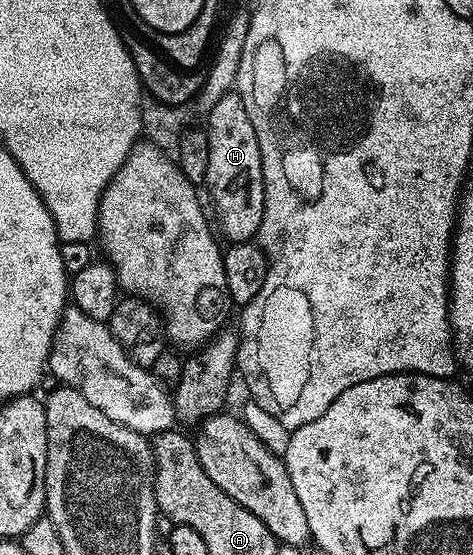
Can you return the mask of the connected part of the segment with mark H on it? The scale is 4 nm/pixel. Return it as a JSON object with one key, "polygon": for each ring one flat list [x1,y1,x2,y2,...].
{"polygon":[[235,91,223,93,207,112,210,163,206,167,203,184,208,185,212,205,216,208,215,224,218,229,220,224,229,242,252,241,260,232,264,210,264,180,254,123,250,123,250,115,246,115,246,107]]}

